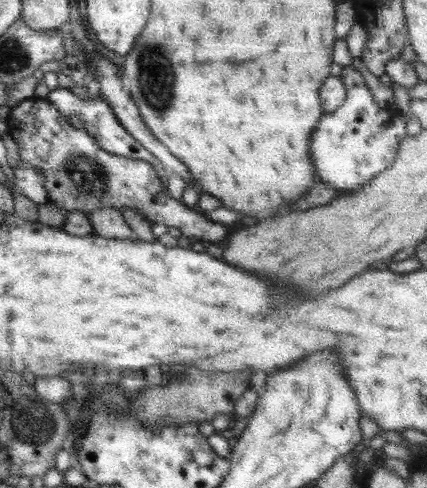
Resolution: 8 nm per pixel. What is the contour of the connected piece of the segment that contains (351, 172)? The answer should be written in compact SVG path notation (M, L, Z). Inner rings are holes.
M352 65L343 67L339 78L345 85L345 101L333 112L324 113L310 138L310 157L318 182L330 184L339 195L366 185L389 168L396 159L399 143L407 137L406 122L395 109L381 109L372 98L365 79Z

